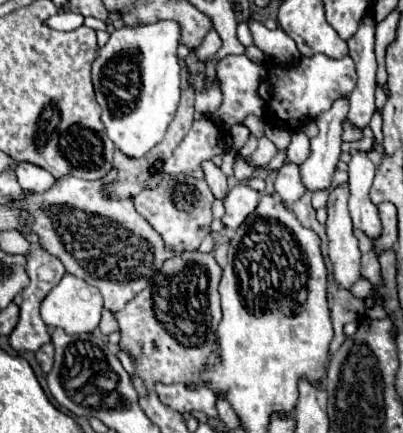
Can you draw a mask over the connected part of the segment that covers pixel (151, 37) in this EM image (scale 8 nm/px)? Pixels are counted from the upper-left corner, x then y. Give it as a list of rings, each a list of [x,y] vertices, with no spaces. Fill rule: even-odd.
[[[158,21],[152,25],[122,27],[114,31],[108,43],[100,49],[100,55],[92,63],[92,83],[96,91],[98,105],[102,107],[102,123],[108,137],[114,141],[116,149],[130,159],[144,157],[154,145],[158,145],[168,125],[174,119],[176,107],[180,103],[180,65],[176,57],[180,39],[180,27],[176,21]]]

